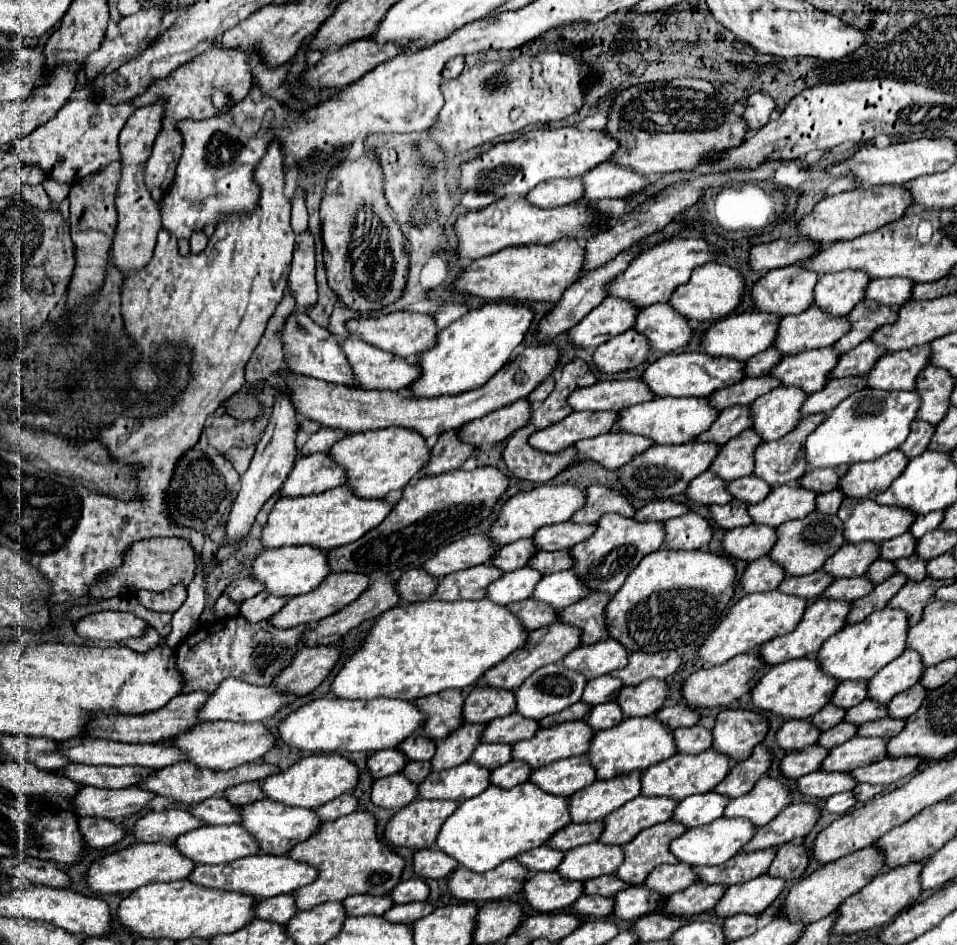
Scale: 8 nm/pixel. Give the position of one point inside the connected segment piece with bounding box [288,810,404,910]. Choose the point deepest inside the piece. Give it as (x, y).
(352, 859)

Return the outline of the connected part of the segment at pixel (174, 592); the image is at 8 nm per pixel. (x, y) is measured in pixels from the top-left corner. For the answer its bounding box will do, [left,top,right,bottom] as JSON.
[138,586,186,612]

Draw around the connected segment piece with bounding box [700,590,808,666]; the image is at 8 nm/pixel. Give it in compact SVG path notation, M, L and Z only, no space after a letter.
M780 590L774 592L758 592L758 594L746 594L740 602L736 602L726 618L718 624L718 628L712 632L712 636L702 644L700 648L700 658L708 664L722 664L728 662L730 658L738 654L746 654L750 650L760 648L764 642L784 636L792 632L798 622L804 616L804 610L808 606L806 598L784 594Z

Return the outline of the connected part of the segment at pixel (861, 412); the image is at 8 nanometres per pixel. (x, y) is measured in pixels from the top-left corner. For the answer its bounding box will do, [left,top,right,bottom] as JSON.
[804,388,920,468]

